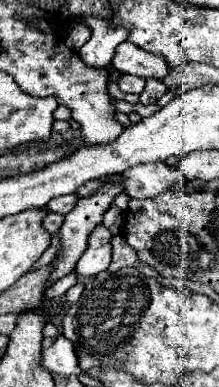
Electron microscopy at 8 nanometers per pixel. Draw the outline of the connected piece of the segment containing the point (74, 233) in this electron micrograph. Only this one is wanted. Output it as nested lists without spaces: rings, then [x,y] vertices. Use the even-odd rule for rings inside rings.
[[[104,177],[102,181],[106,183],[106,185],[104,185],[104,189],[98,189],[94,195],[80,199],[80,201],[76,203],[76,207],[66,215],[66,219],[64,219],[62,227],[58,229],[60,249],[58,249],[58,253],[56,253],[56,257],[54,257],[54,267],[52,267],[50,279],[48,279],[48,281],[46,281],[46,285],[44,285],[44,291],[46,291],[48,287],[52,287],[58,279],[62,279],[64,275],[68,275],[68,273],[72,273],[72,271],[74,271],[76,261],[82,257],[82,253],[84,253],[84,251],[86,251],[86,247],[88,247],[88,237],[90,237],[90,233],[92,233],[92,231],[102,223],[102,217],[104,217],[104,213],[110,209],[110,205],[112,205],[114,197],[116,197],[118,193],[122,193],[122,187],[120,187],[120,185],[116,185],[112,179]]]

